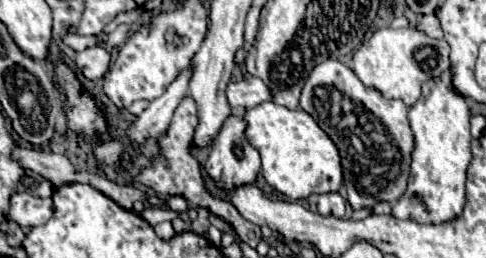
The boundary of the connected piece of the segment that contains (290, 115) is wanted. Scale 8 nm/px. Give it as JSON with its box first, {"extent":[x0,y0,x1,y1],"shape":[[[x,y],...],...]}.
{"extent":[245,100,343,200],"shape":[[[269,100],[247,110],[245,120],[249,124],[245,134],[263,160],[263,176],[275,190],[291,200],[301,200],[311,194],[339,192],[343,186],[339,150],[305,110],[289,110]]]}

